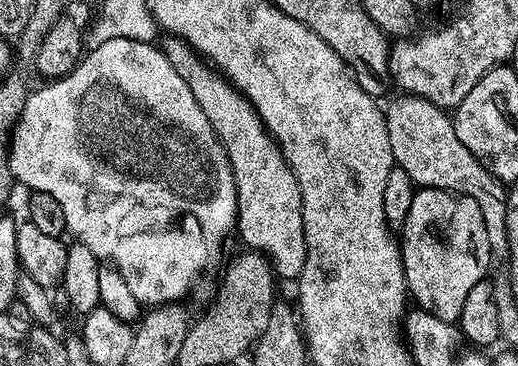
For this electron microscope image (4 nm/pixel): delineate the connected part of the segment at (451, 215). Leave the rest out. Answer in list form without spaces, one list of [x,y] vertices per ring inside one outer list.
[[[436,187],[416,190],[413,205],[409,205],[409,217],[405,217],[401,228],[401,250],[403,276],[407,279],[407,290],[414,306],[418,310],[428,311],[441,321],[458,324],[465,296],[472,291],[473,285],[477,285],[477,281],[488,278],[487,266],[490,265],[493,254],[487,226],[477,201],[473,201],[473,197],[456,195]]]

